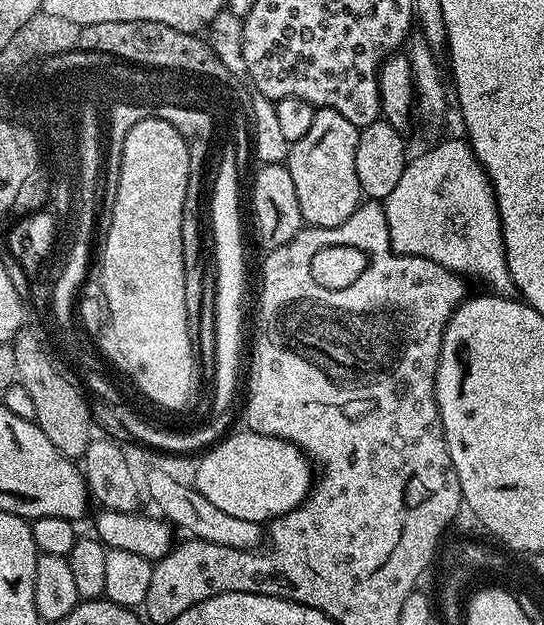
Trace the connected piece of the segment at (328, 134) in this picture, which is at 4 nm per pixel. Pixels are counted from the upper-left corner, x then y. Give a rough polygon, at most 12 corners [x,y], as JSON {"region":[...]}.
{"region":[[317,109],[286,165],[309,227],[360,207],[360,130]]}

